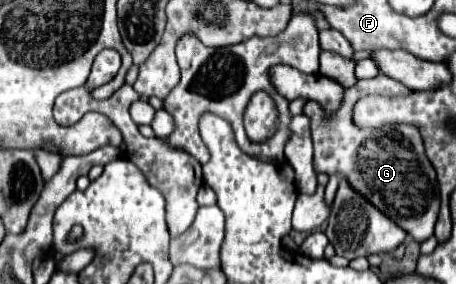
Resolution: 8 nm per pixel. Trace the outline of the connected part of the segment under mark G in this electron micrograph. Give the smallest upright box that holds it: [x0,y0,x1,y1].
[302,76,440,242]

